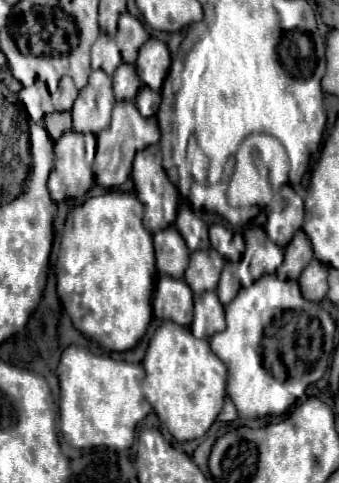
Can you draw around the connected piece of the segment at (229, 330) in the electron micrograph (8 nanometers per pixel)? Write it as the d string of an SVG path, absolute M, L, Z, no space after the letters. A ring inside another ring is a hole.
M264 275L252 287L240 289L232 303L226 305L226 329L210 337L212 351L228 369L228 397L234 401L238 415L246 419L286 414L298 401L288 393L287 379L278 381L270 375L262 365L262 355L258 355L264 327L272 321L276 309L292 309L292 281L284 283L276 275Z

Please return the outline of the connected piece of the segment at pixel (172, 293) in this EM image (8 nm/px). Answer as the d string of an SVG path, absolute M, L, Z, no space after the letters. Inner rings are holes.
M162 275L156 284L152 307L154 317L188 327L192 321L192 291L190 287L186 287L184 279L170 279L168 275Z

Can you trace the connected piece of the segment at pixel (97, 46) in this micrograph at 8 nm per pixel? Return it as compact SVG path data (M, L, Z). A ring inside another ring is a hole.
M102 33L92 47L92 69L102 69L106 75L112 75L120 63L122 57L114 43L114 37Z

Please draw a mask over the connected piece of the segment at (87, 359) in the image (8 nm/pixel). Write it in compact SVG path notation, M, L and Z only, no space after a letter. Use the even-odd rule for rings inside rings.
M70 345L64 349L56 373L60 383L60 431L64 441L76 449L128 449L134 441L136 425L152 411L140 391L140 381L144 379L142 365L116 361L108 355L94 355L86 347Z

